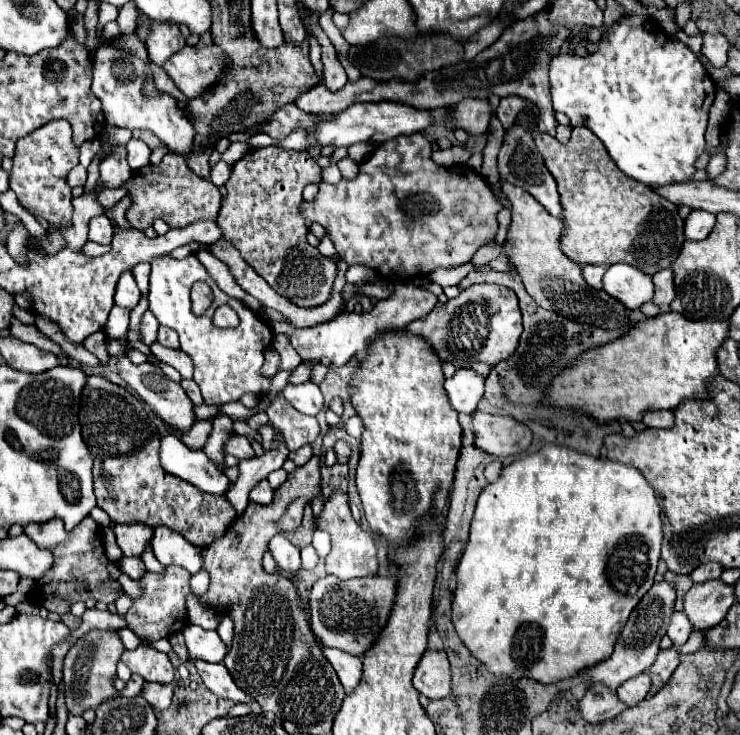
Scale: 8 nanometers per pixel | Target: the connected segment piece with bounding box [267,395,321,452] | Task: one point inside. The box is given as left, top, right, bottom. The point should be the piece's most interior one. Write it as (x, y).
(297, 429)

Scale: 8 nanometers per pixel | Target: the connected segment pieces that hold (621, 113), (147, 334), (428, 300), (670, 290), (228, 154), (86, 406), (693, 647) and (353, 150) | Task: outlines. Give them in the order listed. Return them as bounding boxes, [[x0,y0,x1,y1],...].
[[549,15,715,185],[139,311,159,345],[273,285,437,367],[653,269,675,309],[221,141,249,165],[79,375,236,547],[679,631,705,653],[349,143,375,163]]

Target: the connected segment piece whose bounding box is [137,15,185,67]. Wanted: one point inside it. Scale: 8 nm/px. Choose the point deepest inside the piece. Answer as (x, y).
(164, 39)

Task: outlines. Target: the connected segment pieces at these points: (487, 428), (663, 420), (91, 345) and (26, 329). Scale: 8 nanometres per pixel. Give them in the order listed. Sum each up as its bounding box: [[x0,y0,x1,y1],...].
[[473,411,533,457],[643,411,673,429],[83,331,109,363],[9,319,63,355]]

